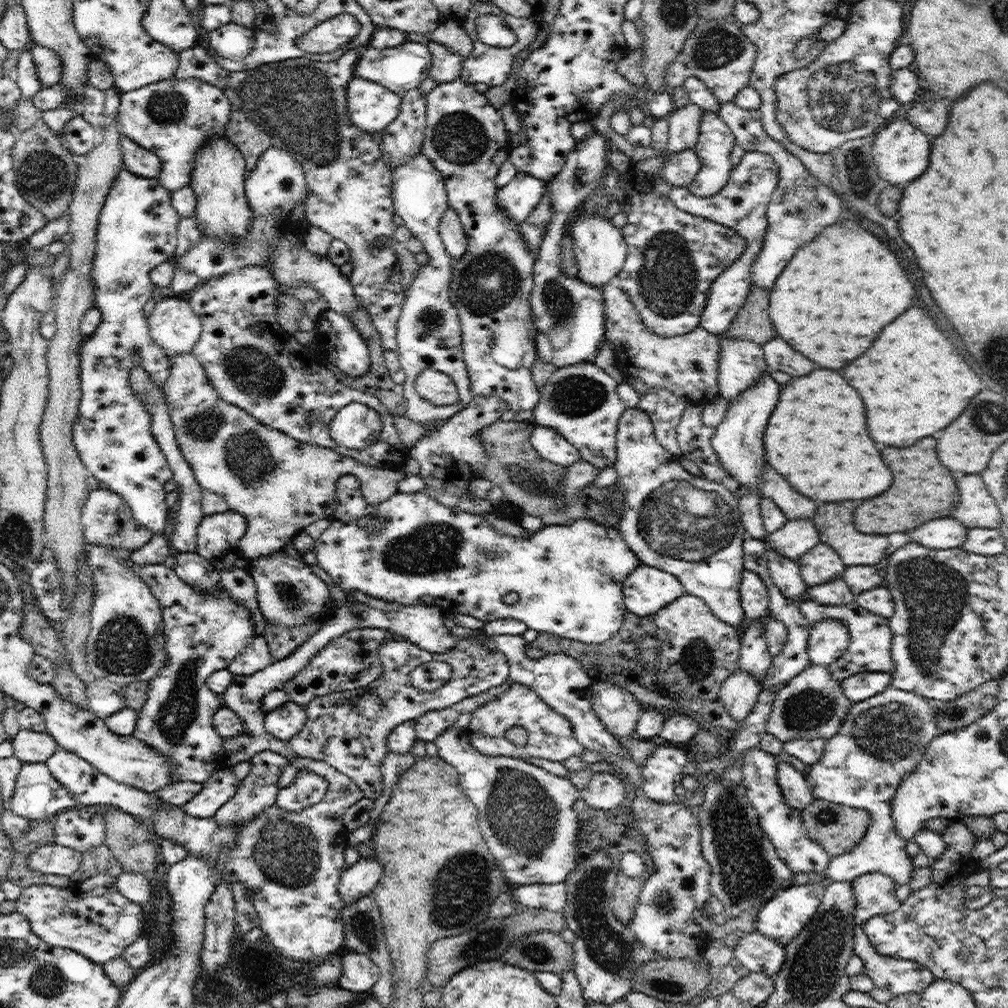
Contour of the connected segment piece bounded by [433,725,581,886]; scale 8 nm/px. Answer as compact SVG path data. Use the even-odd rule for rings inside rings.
M453 725L446 728L433 742L438 748L439 757L456 766L462 788L478 806L478 822L484 840L488 842L488 848L506 878L518 882L518 886L564 883L567 876L576 869L575 848L579 822L574 803L581 797L580 790L566 777L556 776L520 757L488 756L480 753L476 747L472 747L468 733Z

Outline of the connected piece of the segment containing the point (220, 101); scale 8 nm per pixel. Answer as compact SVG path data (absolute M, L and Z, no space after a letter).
M176 76L120 95L119 130L160 160L162 171L156 179L166 190L173 192L188 186L198 150L226 132L232 114L230 99L208 82Z

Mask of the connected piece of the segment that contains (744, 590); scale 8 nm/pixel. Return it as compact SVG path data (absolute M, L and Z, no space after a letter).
M744 568L740 581L741 606L746 617L766 618L770 614L769 592L756 571Z

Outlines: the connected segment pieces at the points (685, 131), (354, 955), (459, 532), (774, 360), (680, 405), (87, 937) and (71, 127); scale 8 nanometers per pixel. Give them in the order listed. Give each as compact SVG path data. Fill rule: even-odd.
M690 102L686 106L675 109L668 116L669 139L664 154L682 152L682 150L693 149L698 142L702 115L706 111L700 106Z
M349 951L342 955L341 976L337 986L346 990L365 993L378 980L379 969L366 954Z
M352 475L338 479L333 513L328 518L330 526L314 544L317 565L346 593L358 589L374 598L400 605L425 604L440 607L445 613L470 614L484 623L512 618L538 633L588 644L600 644L618 632L626 610L623 582L642 564L618 529L602 526L592 518L544 525L537 532L514 537L500 533L484 515L448 509L432 501L423 491L414 494L397 492L381 504L367 504L360 483ZM366 515L376 515L382 521L378 534L368 534L358 526L360 518ZM510 591L520 596L514 604L504 602L504 596Z
M772 338L770 342L764 343L761 347L768 372L782 370L792 376L802 376L802 374L810 374L814 370L814 362L808 360L806 356L802 356L800 352L792 350L788 346L788 342L784 342L782 338Z
M652 390L641 396L637 405L652 422L656 439L668 452L681 455L680 444L677 441L677 427L687 401L670 390Z
M102 874L75 882L68 888L56 888L48 884L33 885L22 889L20 897L15 901L16 911L30 922L32 932L44 942L76 951L92 962L103 965L114 960L116 956L121 956L127 946L136 942L144 933L148 921L147 912L143 912L141 905L127 900L118 890L115 881L116 878Z
M80 114L64 126L63 142L72 154L86 155L100 143L101 135L102 133L94 129L92 124Z

